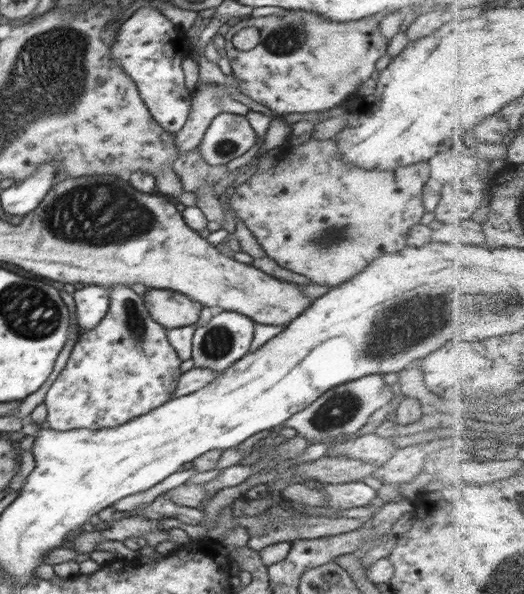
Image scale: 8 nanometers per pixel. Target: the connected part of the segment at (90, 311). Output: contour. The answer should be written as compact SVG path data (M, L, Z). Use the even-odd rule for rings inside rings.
M87 285L74 292L74 301L76 304L76 322L78 336L95 328L108 312L109 289L100 285Z

